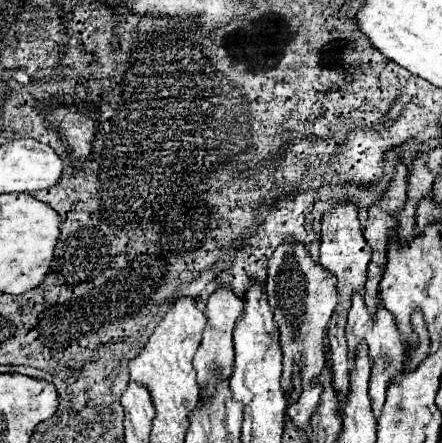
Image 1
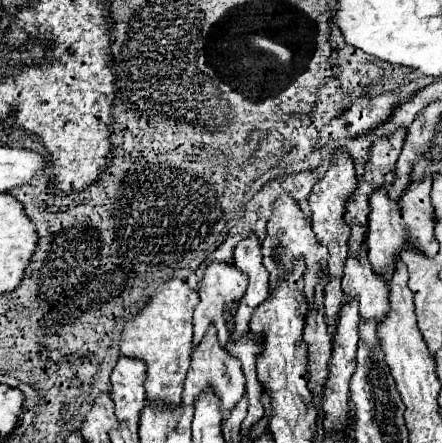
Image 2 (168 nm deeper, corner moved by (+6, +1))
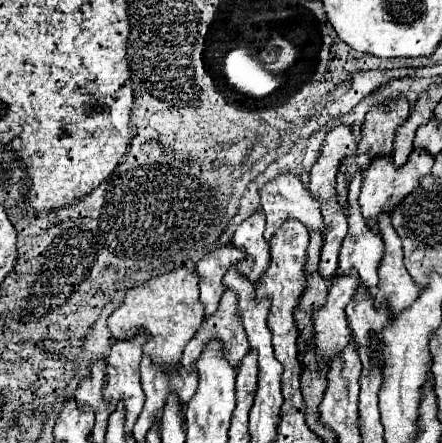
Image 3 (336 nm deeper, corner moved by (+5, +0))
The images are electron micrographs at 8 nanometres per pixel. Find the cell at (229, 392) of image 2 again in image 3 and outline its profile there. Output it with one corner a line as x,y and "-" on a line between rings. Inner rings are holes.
227,289
221,297
221,305
219,305
217,313
203,319
199,331
195,333
195,337
187,343
187,347
183,351
181,365
187,371
193,369
193,365
201,357
203,349
211,341
219,341
223,345
221,347
223,357
229,361
229,365
239,369
241,359
249,353
249,345
247,345
247,337
243,333
243,325
239,325
239,317
237,317
235,309
237,309
235,293
231,293

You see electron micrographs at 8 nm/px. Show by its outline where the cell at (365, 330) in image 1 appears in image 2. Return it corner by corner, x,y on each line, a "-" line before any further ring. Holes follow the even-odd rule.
360,248
358,256
348,256
344,264
342,290
348,298
358,298
360,316
382,320
390,310
386,276
378,276
366,260
366,248

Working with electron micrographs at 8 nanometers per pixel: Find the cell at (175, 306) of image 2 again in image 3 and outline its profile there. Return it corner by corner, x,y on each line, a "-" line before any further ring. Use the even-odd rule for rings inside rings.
185,267
153,277
145,285
129,289
123,305
107,319
107,325
117,341
129,341
139,333
145,333
145,353
149,359
161,367
175,371
179,367
183,347
195,337
203,321
203,305
199,301
197,273

